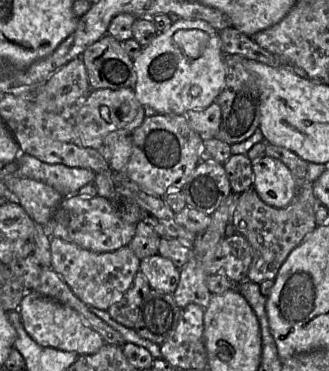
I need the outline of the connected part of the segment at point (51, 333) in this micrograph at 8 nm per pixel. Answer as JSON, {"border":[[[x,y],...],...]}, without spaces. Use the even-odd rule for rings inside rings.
{"border":[[[27,291],[19,305],[18,311],[27,333],[34,341],[44,347],[75,351],[81,355],[96,353],[106,344],[102,336],[88,326],[78,312],[36,291]]]}

